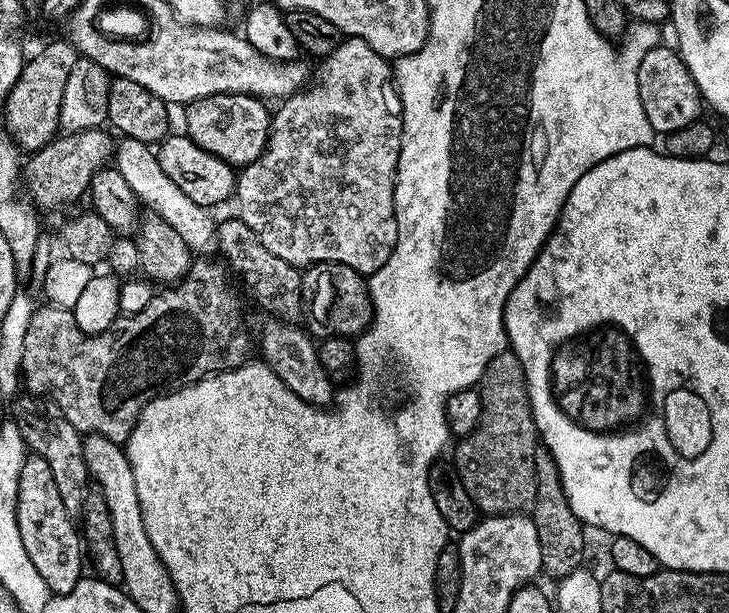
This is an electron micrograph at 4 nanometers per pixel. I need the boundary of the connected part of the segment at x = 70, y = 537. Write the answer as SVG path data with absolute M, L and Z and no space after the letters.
M28 454L22 466L18 480L18 502L16 503L18 534L22 534L22 546L26 546L26 555L34 562L34 570L42 582L46 582L52 596L70 594L74 586L82 579L83 568L86 568L86 556L82 551L82 536L68 515L66 506L62 506L62 497L58 494L58 485L46 458Z

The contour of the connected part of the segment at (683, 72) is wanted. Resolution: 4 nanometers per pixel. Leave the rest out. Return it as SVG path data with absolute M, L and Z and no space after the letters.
M664 47L651 48L646 58L642 58L638 70L638 94L642 98L642 110L646 110L646 118L650 118L650 126L658 134L682 130L682 126L690 126L690 122L702 116L702 97L690 70L675 47Z

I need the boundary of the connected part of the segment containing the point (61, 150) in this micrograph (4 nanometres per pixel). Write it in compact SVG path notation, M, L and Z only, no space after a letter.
M103 127L87 128L61 135L27 157L22 180L25 185L28 183L27 195L37 209L56 208L89 191L94 173L109 163L114 152L114 140L104 131Z

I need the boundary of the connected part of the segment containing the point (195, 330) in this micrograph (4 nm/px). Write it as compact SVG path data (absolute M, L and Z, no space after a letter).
M197 259L195 263L193 263L192 267L189 268L187 276L184 277L183 280L179 281L175 286L168 286L165 287L163 290L157 291L155 295L152 297L152 301L147 304L145 308L142 310L138 310L137 312L133 312L131 314L121 314L117 316L114 323L111 324L111 326L106 329L104 332L98 333L96 336L86 336L83 332L81 332L80 327L76 325L74 322L74 314L72 313L71 308L60 308L57 306L57 304L53 304L51 302L45 303L45 308L42 308L42 306L37 307L35 309L35 315L30 318L30 326L27 327L25 341L23 343L23 351L22 351L22 360L21 360L21 373L22 373L22 380L23 383L28 388L27 391L32 394L39 394L41 397L47 398L52 401L53 404L58 405L60 408L60 415L65 416L65 418L72 423L75 428L77 428L80 433L82 434L91 434L94 436L101 436L102 438L108 438L110 442L114 442L118 445L123 445L125 441L128 439L128 435L132 433L134 430L134 426L136 425L136 419L140 416L140 411L147 406L148 403L152 401L152 399L157 396L158 392L157 390L175 390L177 388L183 388L186 384L196 384L200 380L203 380L206 376L211 376L218 372L229 372L231 368L241 368L242 365L249 363L250 356L248 356L248 336L246 333L244 333L244 324L242 321L240 321L240 304L238 301L235 300L234 297L232 297L232 292L230 289L228 289L228 284L226 281L224 281L224 272L222 269L219 268L216 264L211 264L208 260L200 260Z

